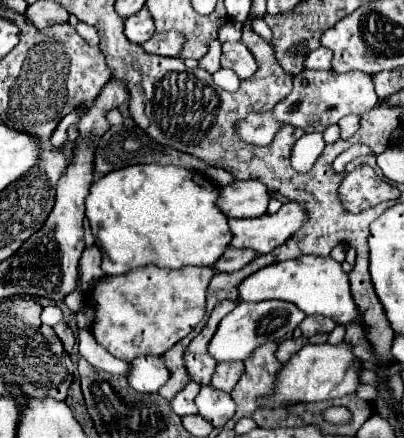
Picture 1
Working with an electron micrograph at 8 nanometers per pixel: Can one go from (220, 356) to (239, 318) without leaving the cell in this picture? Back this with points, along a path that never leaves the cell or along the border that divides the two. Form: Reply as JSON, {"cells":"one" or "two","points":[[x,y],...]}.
{"cells":"one","points":[[225,335]]}

